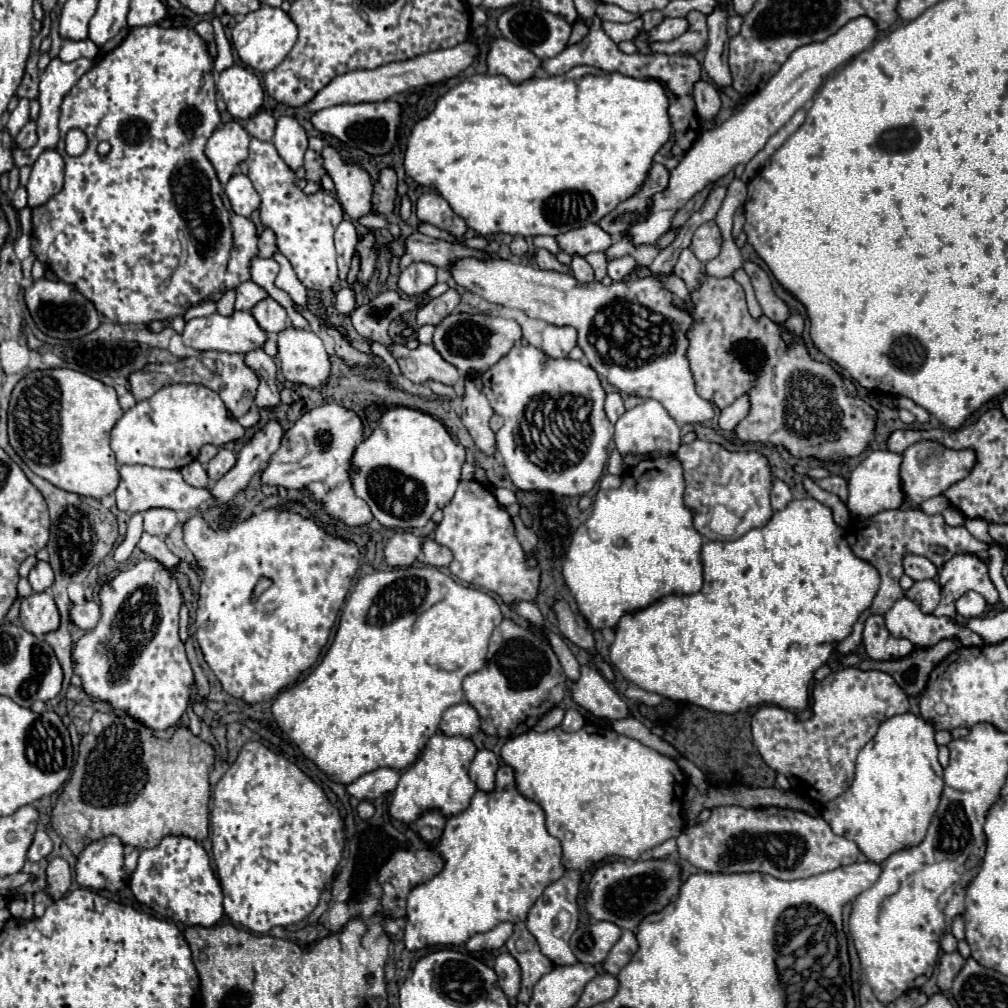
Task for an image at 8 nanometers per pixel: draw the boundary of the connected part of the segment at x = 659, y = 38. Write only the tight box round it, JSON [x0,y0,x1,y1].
[648,18,688,42]

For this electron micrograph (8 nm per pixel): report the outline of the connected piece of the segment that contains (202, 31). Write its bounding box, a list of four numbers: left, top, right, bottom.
[194,20,216,56]

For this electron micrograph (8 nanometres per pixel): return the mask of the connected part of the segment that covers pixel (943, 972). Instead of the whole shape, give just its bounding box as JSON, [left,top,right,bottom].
[938,952,964,992]

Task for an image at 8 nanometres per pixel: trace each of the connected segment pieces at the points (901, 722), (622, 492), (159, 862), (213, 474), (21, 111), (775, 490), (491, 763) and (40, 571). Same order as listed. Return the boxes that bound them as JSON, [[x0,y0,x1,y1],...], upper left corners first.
[[822,712,944,864],[562,458,702,630],[130,836,224,926],[206,448,236,482],[6,98,30,138],[770,478,792,510],[468,750,498,792],[28,562,54,592]]

